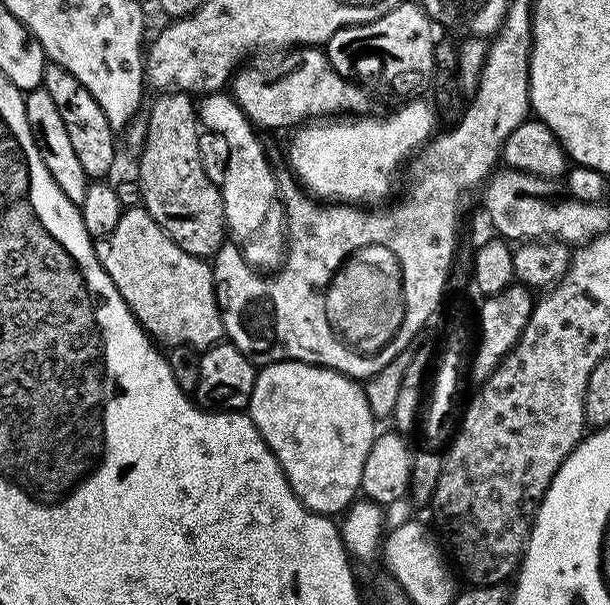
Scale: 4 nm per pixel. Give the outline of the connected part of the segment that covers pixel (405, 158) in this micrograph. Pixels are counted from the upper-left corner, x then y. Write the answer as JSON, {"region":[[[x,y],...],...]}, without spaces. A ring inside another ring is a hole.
{"region":[[[409,100],[406,106],[401,106],[398,108],[394,114],[389,114],[386,118],[369,118],[370,116],[345,116],[342,117],[340,120],[313,120],[310,121],[308,124],[301,124],[296,127],[292,131],[293,139],[289,142],[289,166],[288,169],[291,171],[294,179],[312,197],[318,200],[324,200],[326,203],[329,204],[381,204],[386,201],[385,198],[388,196],[389,193],[393,190],[393,181],[397,178],[397,173],[402,170],[403,167],[412,159],[413,155],[417,153],[418,150],[421,149],[422,146],[425,145],[431,138],[434,137],[435,129],[433,130],[433,124],[435,125],[435,110],[432,105],[428,101],[425,102],[413,102],[417,100]]]}

